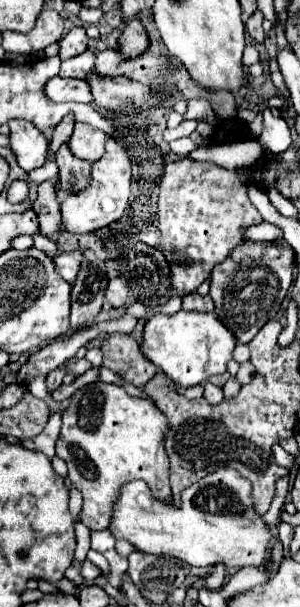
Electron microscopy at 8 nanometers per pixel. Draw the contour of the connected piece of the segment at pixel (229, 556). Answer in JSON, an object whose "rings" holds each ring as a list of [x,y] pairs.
{"rings":[[[223,467],[205,475],[199,483],[185,489],[181,497],[181,507],[175,507],[173,501],[171,503],[157,501],[151,495],[145,481],[131,481],[121,489],[121,495],[115,503],[115,513],[113,513],[109,531],[113,533],[115,539],[127,539],[143,553],[177,557],[193,567],[211,567],[217,563],[223,563],[225,567],[237,567],[237,569],[267,567],[271,563],[271,555],[267,551],[271,549],[273,533],[269,525],[263,521],[263,517],[255,511],[251,489],[253,485],[249,485],[249,481],[245,481],[245,477],[241,477],[235,469]]]}

